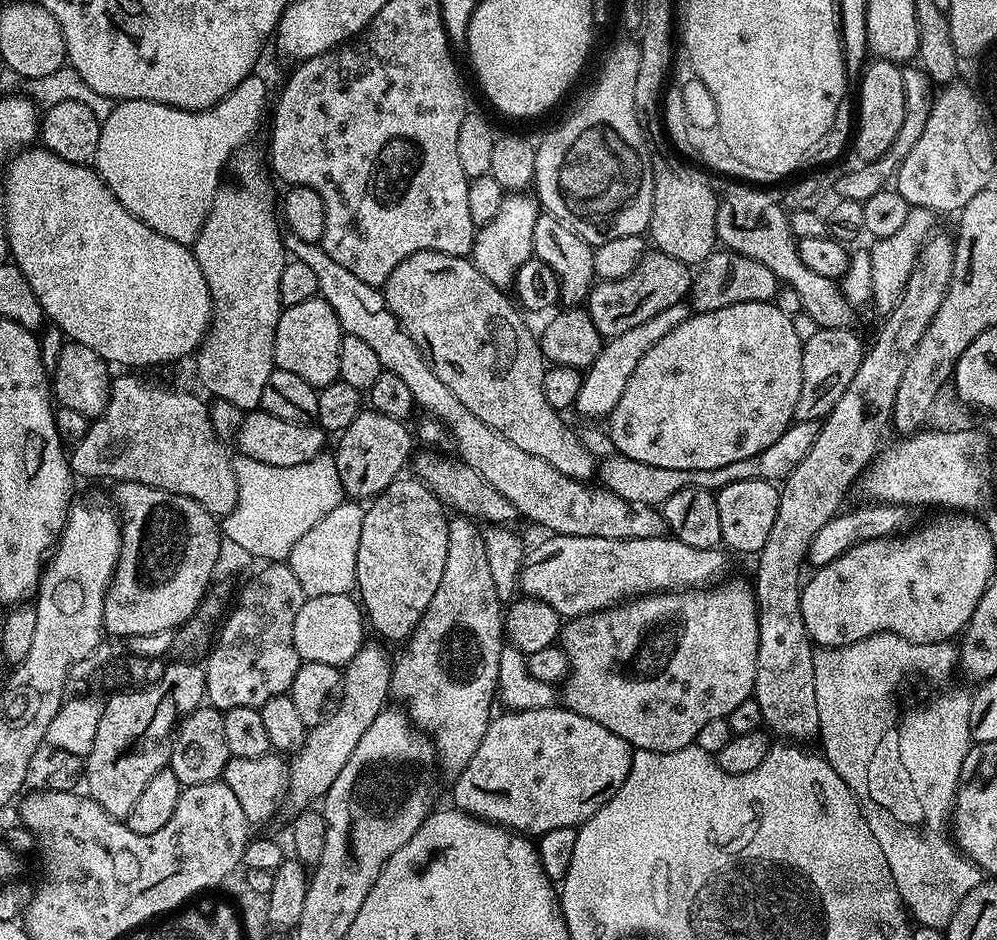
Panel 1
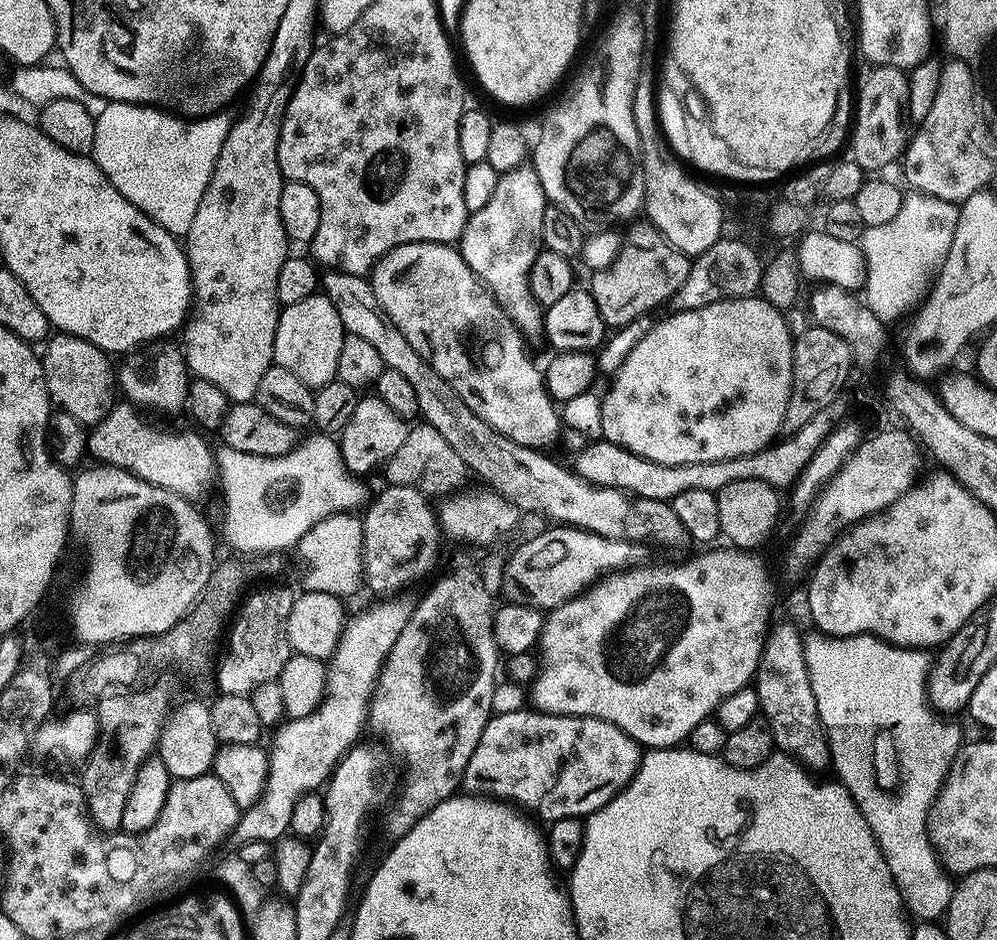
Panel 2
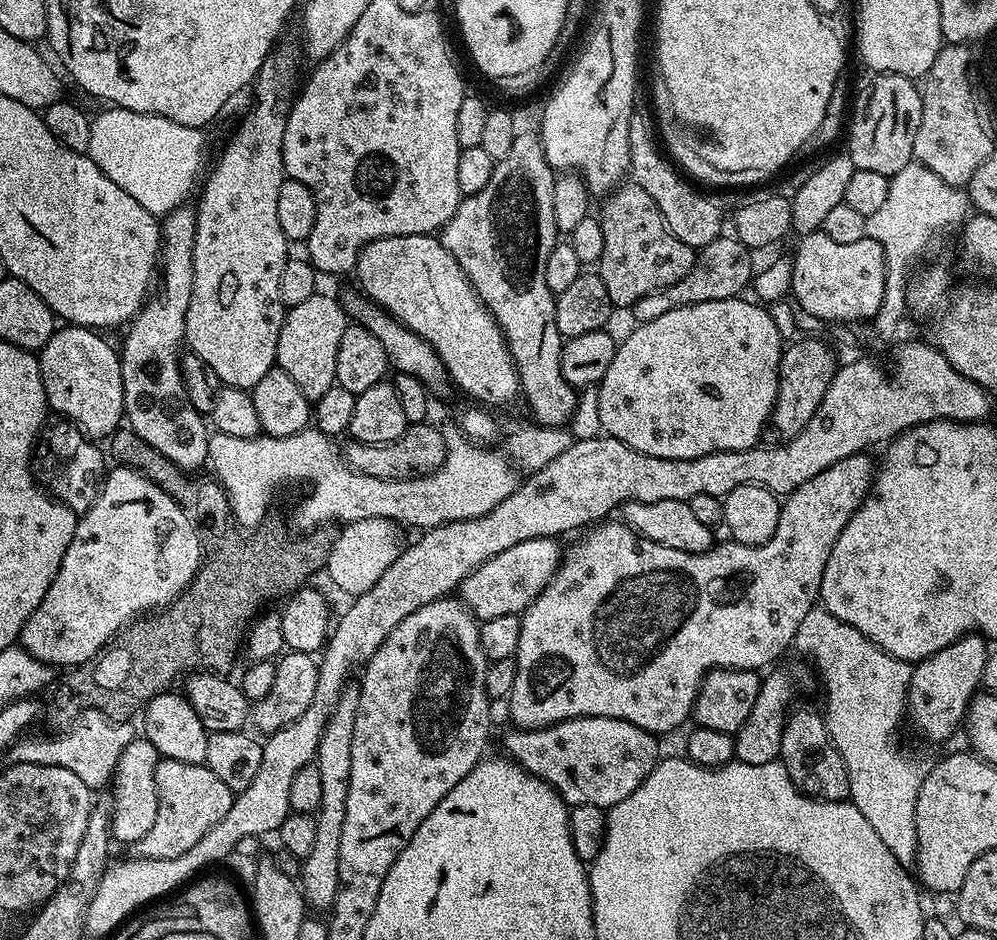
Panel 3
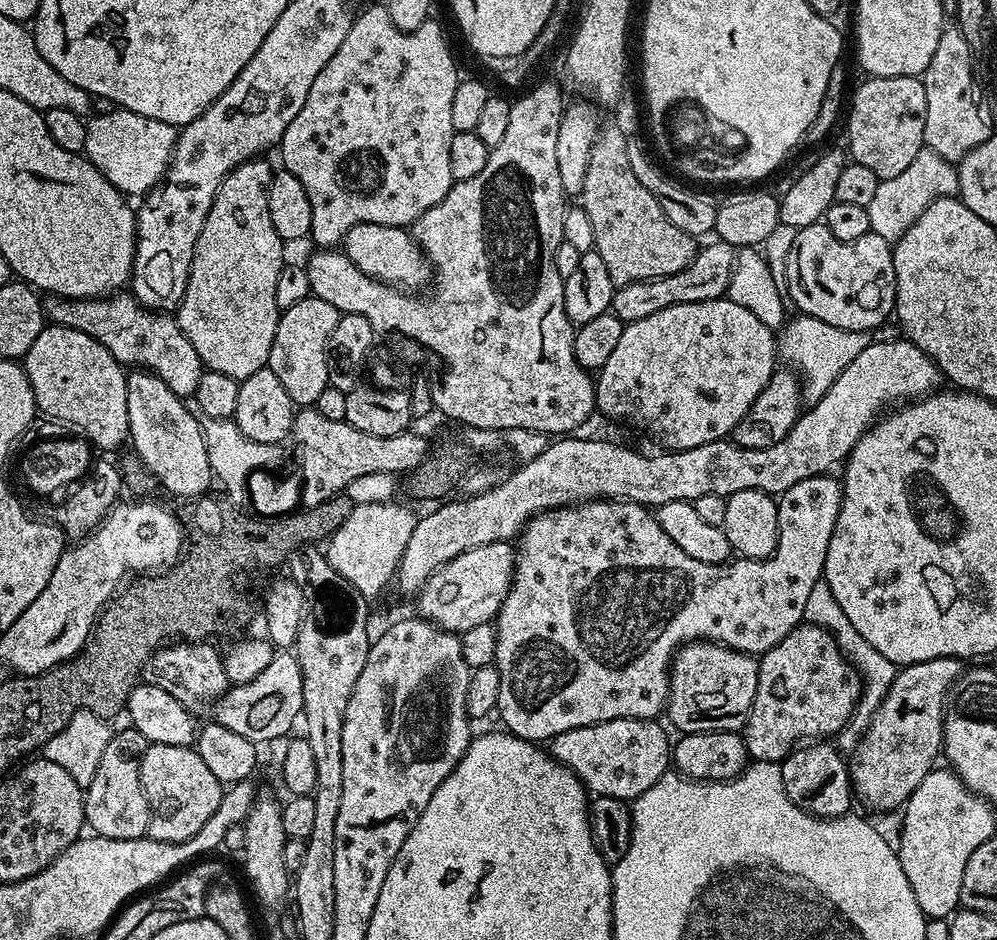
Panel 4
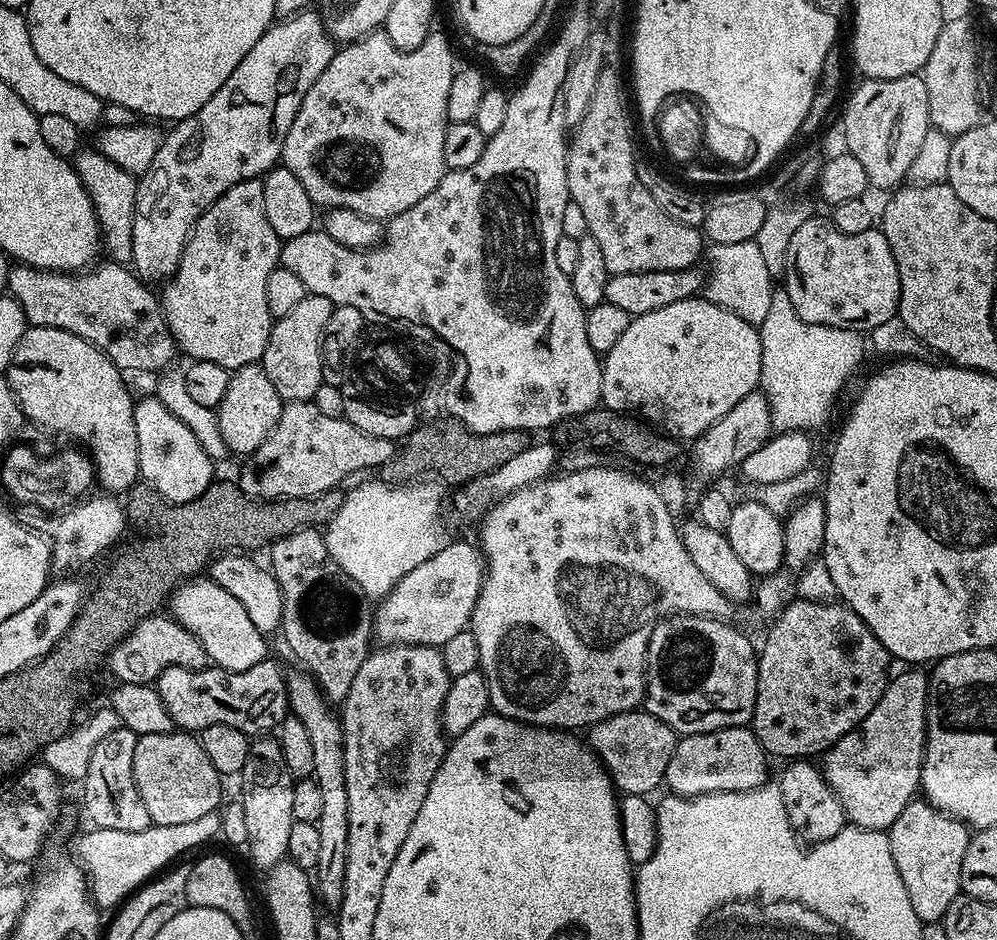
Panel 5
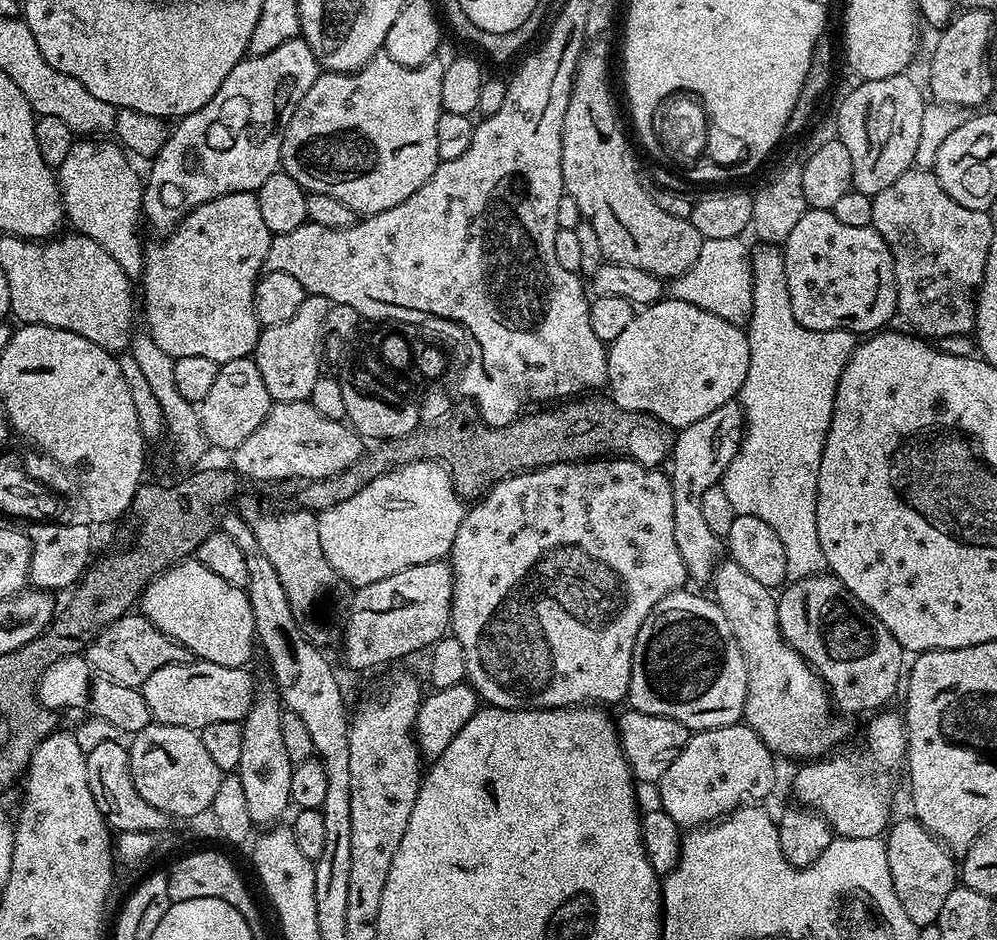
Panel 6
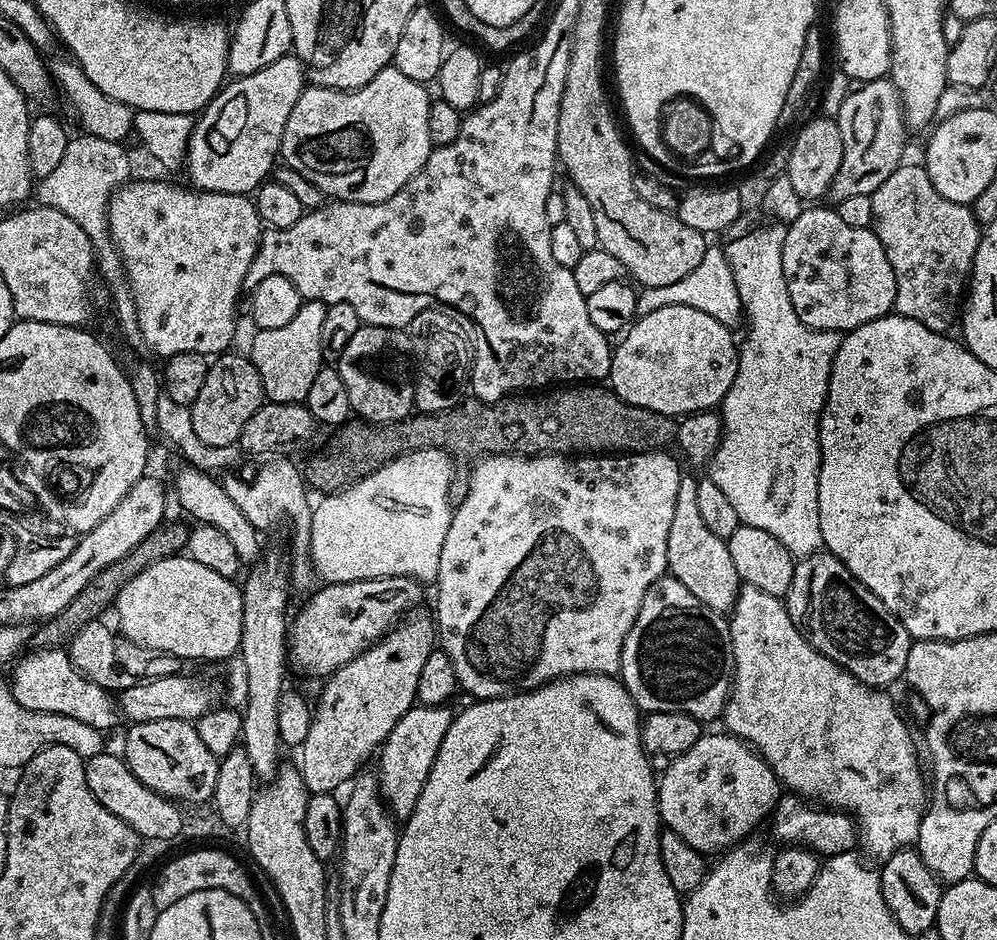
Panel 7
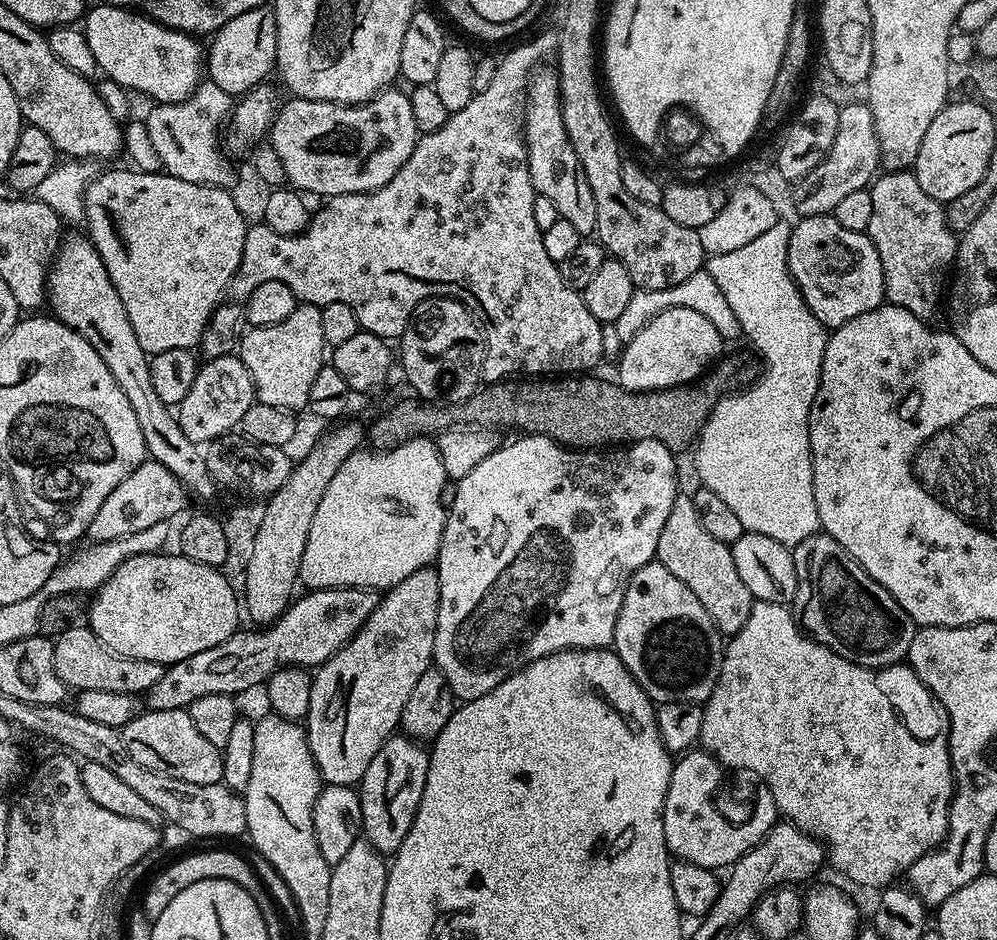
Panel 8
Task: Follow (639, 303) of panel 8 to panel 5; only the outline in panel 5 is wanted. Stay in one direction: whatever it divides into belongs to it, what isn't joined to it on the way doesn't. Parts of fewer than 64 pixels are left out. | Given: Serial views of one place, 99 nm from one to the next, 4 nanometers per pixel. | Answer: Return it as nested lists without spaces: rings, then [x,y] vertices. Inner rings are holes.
[[[753,240],[746,242],[732,242],[722,244],[712,244],[706,252],[706,260],[710,270],[707,269],[705,277],[704,296],[712,304],[722,306],[731,313],[738,314],[743,321],[750,322],[752,325],[759,327],[766,320],[770,312],[770,302],[774,294],[774,278],[769,274],[768,269],[763,261],[761,251]]]

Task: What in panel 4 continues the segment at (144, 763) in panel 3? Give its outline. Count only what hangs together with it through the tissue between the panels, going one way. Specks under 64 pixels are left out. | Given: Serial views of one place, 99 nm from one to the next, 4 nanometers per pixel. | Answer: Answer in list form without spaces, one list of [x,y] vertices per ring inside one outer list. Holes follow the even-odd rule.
[[[124,726],[113,731],[98,766],[91,769],[92,781],[86,784],[83,793],[84,823],[95,835],[119,840],[142,840],[148,836],[150,806],[140,777],[142,754],[148,745],[148,740],[134,727]]]

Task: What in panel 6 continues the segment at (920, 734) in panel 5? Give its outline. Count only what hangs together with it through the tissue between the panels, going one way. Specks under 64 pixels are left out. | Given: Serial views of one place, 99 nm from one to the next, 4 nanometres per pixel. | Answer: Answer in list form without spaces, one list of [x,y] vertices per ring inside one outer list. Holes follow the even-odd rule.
[[[880,710],[871,717],[864,732],[864,748],[831,754],[799,765],[792,780],[797,805],[811,808],[832,827],[837,837],[880,838],[889,827],[892,791],[896,788],[896,771],[903,769],[908,754],[908,725],[899,711]]]

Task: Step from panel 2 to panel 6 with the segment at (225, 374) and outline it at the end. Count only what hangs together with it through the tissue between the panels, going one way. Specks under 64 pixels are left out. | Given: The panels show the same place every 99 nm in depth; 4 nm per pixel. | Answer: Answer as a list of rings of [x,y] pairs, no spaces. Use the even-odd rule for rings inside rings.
[[[235,192],[195,208],[161,239],[164,240],[161,244],[149,243],[144,254],[142,277],[142,320],[148,323],[147,335],[152,336],[158,347],[166,350],[173,360],[197,356],[210,358],[210,362],[222,365],[238,358],[251,357],[262,331],[254,310],[254,290],[264,272],[273,235],[262,219],[256,193]]]

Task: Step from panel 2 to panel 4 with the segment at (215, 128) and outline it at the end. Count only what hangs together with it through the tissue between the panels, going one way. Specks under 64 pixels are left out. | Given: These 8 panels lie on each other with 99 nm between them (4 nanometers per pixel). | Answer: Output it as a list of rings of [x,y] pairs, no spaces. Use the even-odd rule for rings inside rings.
[[[115,107],[110,114],[93,115],[87,126],[83,155],[119,192],[140,198],[167,176],[178,135],[177,125]]]

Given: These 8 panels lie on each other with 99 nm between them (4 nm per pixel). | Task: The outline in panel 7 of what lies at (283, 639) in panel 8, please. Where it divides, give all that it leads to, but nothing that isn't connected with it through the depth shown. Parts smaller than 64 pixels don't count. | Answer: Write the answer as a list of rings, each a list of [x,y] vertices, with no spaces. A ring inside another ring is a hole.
[[[391,576],[390,578],[370,578],[369,580],[359,580],[358,582],[342,582],[341,584],[324,584],[320,589],[305,602],[300,608],[300,613],[293,615],[290,620],[288,629],[288,659],[293,669],[297,668],[300,672],[305,672],[308,676],[320,676],[319,678],[327,678],[333,672],[337,672],[342,666],[346,666],[346,662],[350,662],[354,658],[358,658],[358,654],[362,654],[367,648],[376,643],[385,636],[393,626],[400,623],[401,619],[413,611],[417,607],[416,604],[420,600],[421,581],[414,580],[410,576]]]

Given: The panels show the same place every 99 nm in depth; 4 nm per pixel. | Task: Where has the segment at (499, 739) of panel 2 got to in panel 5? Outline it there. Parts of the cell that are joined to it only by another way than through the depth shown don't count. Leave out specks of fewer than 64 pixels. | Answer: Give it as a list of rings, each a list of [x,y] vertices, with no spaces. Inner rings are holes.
[[[633,710],[599,720],[591,725],[588,734],[586,740],[591,751],[621,793],[648,796],[656,787],[664,784],[666,766],[678,743],[678,733],[666,726],[666,722],[654,718],[647,710]]]

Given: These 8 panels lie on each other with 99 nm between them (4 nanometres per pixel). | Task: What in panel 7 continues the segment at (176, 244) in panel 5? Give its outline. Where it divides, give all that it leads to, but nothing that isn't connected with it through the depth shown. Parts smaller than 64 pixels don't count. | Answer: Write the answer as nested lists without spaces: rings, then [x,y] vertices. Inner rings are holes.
[[[289,54],[270,62],[270,66],[262,66],[262,70],[254,70],[254,74],[237,76],[231,82],[225,83],[204,111],[195,117],[186,159],[187,183],[202,192],[225,192],[243,196],[255,193],[273,175],[280,156],[282,134],[286,130],[286,118],[290,118],[294,102],[298,102],[298,98],[304,93],[306,77],[300,59]]]

